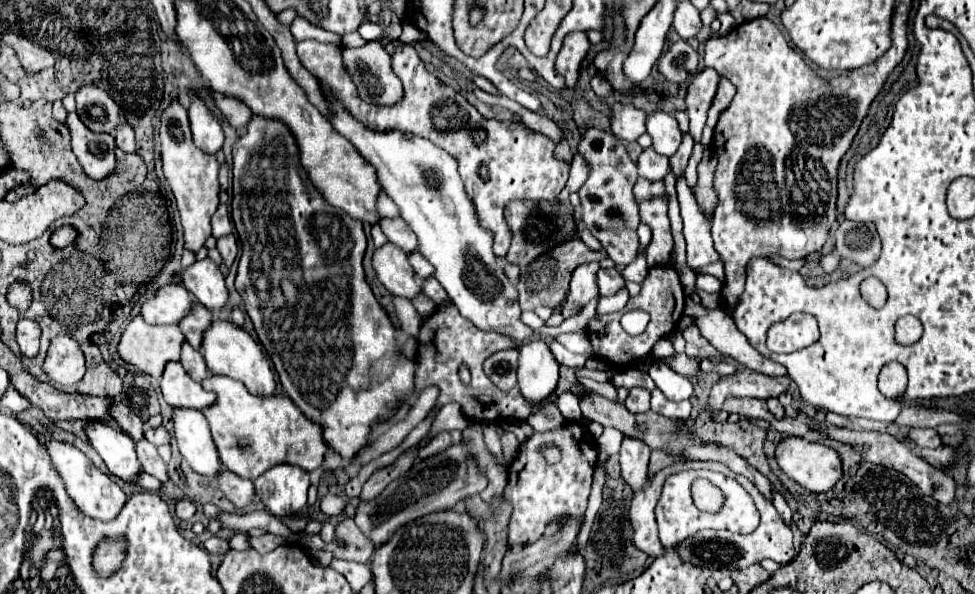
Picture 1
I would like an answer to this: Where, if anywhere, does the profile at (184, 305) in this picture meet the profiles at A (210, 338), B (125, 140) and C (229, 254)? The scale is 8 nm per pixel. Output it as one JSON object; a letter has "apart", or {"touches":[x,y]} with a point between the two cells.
{"A":"apart","B":"apart","C":"apart"}

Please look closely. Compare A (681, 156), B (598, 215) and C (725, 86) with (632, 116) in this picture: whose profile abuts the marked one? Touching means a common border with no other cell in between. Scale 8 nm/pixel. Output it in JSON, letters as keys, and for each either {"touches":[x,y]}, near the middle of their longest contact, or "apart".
{"A":"apart","B":{"touches":[617,137]},"C":"apart"}

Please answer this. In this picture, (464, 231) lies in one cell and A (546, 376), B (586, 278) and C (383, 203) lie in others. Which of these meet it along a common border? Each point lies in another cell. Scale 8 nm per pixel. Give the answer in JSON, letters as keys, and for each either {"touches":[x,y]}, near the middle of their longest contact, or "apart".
{"A":{"touches":[532,338]},"B":{"touches":[590,300]},"C":{"touches":[392,200]}}

